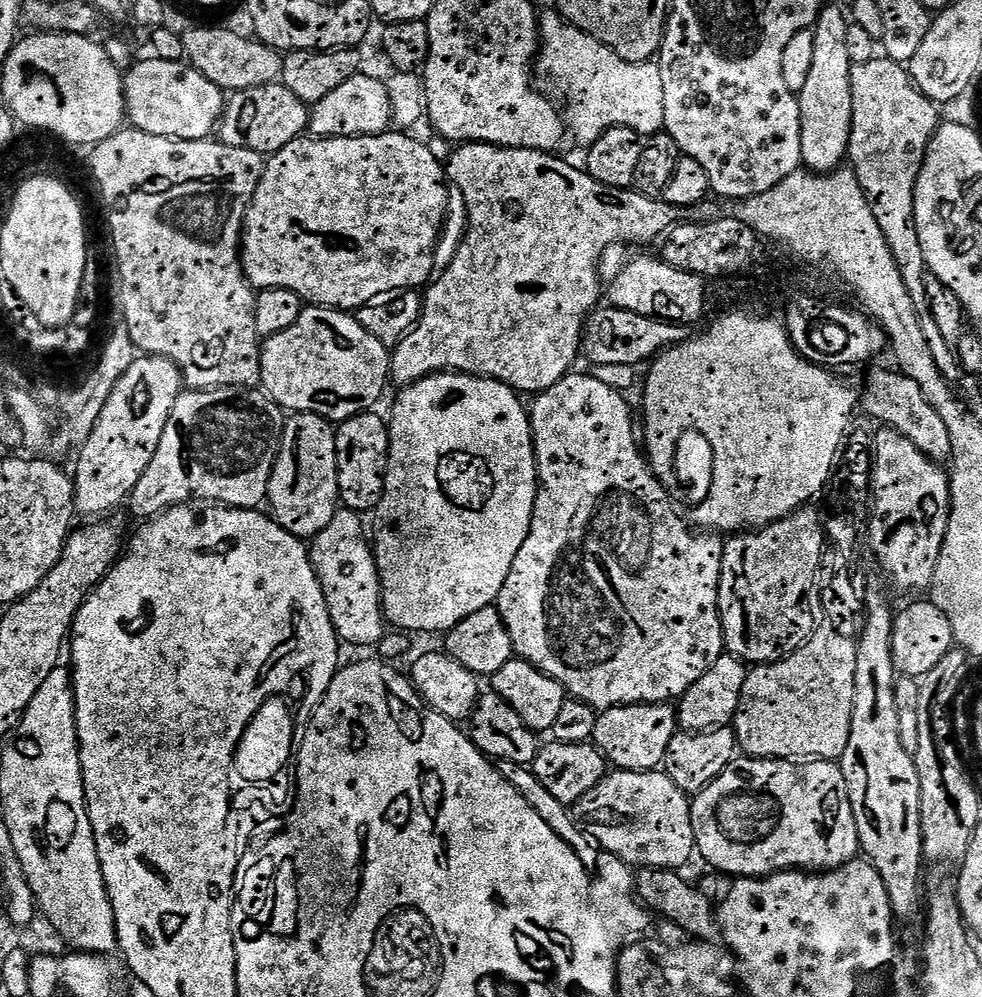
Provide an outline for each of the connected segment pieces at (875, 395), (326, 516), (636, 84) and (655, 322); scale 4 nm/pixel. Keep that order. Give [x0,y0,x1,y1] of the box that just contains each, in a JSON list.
[[858,365,953,464],[268,412,340,538],[538,11,664,146],[582,306,690,364]]

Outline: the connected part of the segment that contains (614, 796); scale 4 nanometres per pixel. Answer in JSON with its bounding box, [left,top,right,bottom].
[574,770,696,870]

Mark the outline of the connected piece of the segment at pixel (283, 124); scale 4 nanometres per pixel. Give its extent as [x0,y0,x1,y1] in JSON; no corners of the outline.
[219,81,310,156]

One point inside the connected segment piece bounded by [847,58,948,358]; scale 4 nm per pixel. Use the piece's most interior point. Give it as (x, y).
(892, 122)

